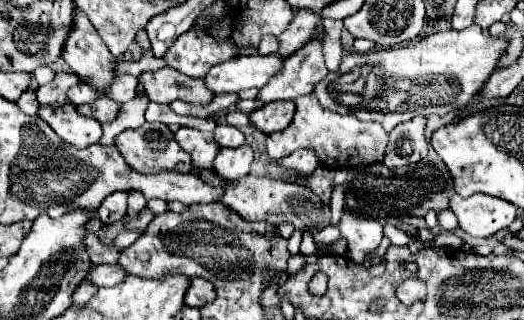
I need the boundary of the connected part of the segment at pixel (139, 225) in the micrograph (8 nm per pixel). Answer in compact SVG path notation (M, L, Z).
M144 209L138 217L126 217L124 219L124 225L126 225L126 229L146 229L148 227L148 223L152 221L152 211L150 209Z

